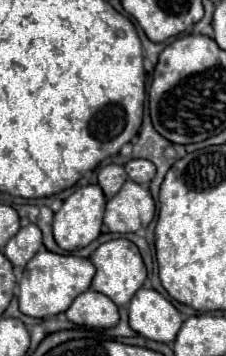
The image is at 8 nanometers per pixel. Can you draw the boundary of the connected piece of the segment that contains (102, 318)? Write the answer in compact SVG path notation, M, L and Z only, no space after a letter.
M99 291L81 293L67 309L67 319L79 327L115 327L119 323L117 305Z

